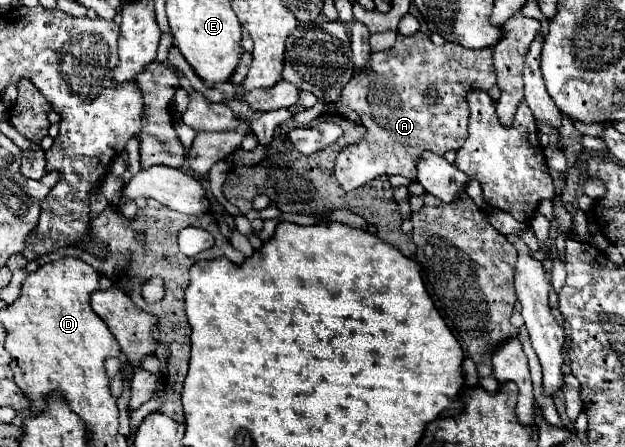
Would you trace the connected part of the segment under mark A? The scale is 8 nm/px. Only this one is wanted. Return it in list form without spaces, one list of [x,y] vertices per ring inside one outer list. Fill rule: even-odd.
[[[418,32],[414,36],[398,34],[394,48],[384,52],[372,52],[364,70],[360,70],[360,74],[356,74],[346,84],[338,100],[338,106],[350,106],[352,110],[356,110],[360,116],[360,124],[366,128],[366,136],[358,144],[350,144],[338,154],[334,176],[340,182],[340,186],[346,192],[350,192],[364,186],[366,182],[374,180],[380,174],[400,174],[416,178],[416,158],[420,158],[422,152],[432,150],[434,154],[444,156],[448,150],[460,150],[466,140],[468,114],[470,114],[466,96],[470,90],[484,90],[494,102],[498,102],[500,98],[500,88],[496,86],[496,72],[490,48],[468,50],[458,44],[434,46],[424,32]],[[428,88],[438,90],[436,102],[428,100]]]

